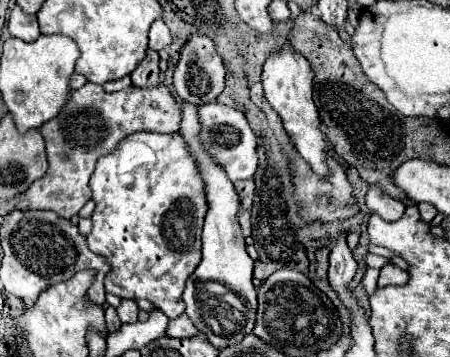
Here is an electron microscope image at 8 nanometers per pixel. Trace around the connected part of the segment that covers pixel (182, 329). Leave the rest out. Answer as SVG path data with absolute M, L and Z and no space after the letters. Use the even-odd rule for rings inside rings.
M181 314L181 318L173 318L169 320L167 326L167 336L171 338L191 338L195 336L199 330L195 328L195 324L187 318L187 314Z

